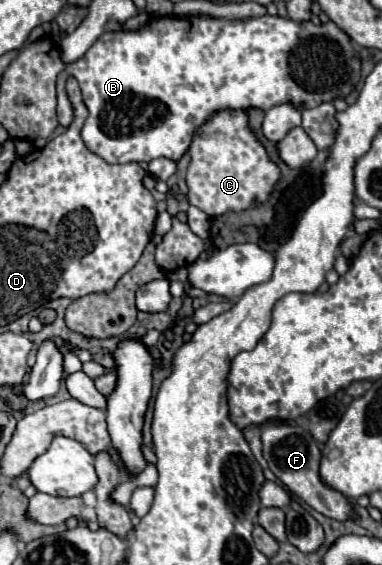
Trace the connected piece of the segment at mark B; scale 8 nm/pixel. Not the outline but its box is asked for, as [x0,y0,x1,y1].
[57,16,361,164]

